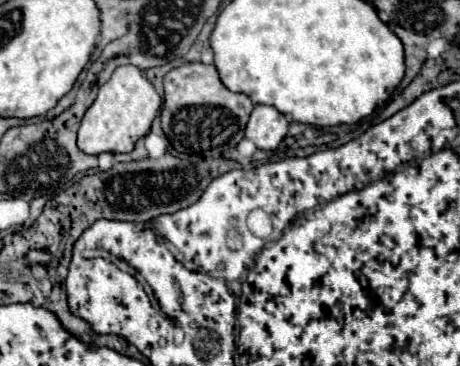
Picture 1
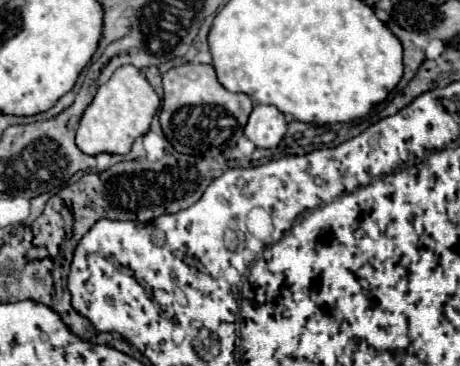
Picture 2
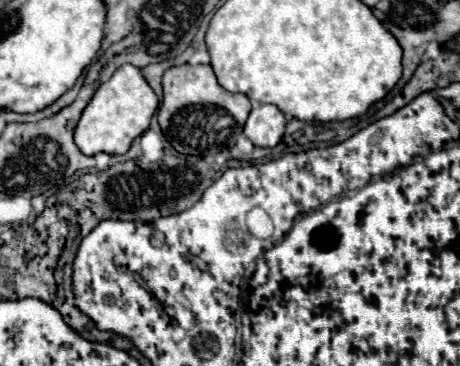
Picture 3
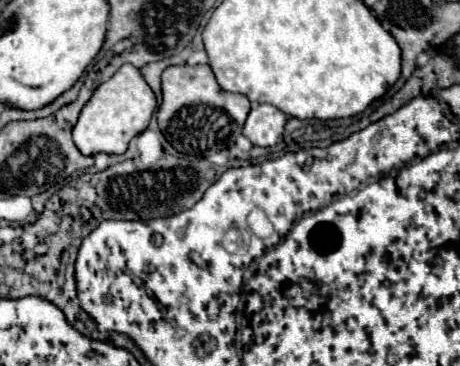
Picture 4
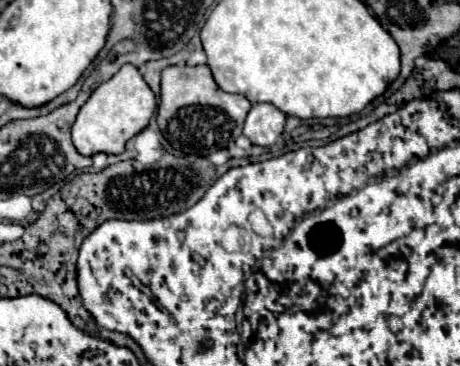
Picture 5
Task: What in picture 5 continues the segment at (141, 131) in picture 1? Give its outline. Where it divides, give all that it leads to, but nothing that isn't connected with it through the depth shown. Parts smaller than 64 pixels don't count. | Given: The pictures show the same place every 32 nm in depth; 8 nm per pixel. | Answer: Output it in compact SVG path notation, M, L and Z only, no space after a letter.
M124 64L116 76L102 82L88 102L80 108L78 118L72 126L72 142L82 156L94 156L98 152L104 154L122 154L126 142L142 132L152 114L156 110L156 96L150 86L144 82L138 68L132 64Z

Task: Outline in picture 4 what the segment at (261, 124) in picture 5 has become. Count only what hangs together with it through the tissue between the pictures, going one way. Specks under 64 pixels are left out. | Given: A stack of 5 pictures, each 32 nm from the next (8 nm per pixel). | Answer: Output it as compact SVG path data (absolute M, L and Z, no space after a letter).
M254 104L244 124L244 136L254 146L274 146L284 134L286 116L272 104Z

